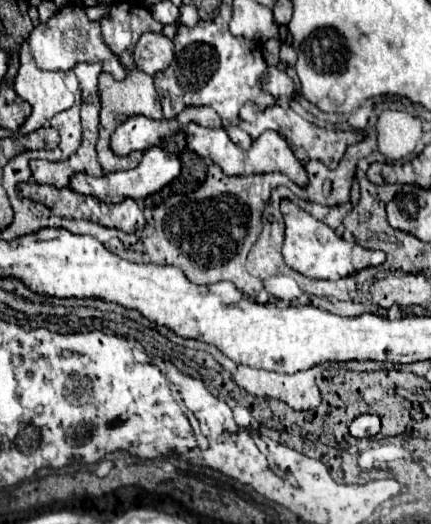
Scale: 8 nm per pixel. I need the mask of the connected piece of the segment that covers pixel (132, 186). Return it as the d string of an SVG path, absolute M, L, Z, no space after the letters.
M149 148L143 152L143 160L137 168L133 170L125 170L125 172L113 172L113 174L103 174L99 178L93 178L89 174L75 174L69 182L69 188L85 194L85 196L93 196L105 204L117 204L123 202L125 198L133 198L133 200L143 200L153 192L159 192L163 186L167 186L171 180L175 180L181 172L181 162L175 154L169 154L161 148Z

